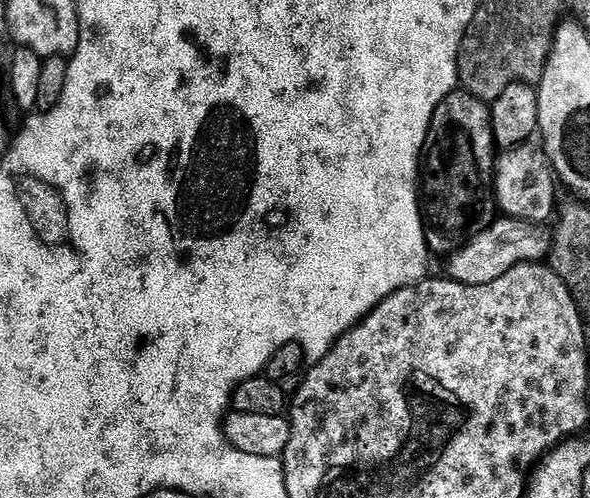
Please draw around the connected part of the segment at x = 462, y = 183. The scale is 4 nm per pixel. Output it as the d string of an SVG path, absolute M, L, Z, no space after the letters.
M458 89L450 93L445 100L439 105L439 109L435 109L435 113L431 117L431 125L427 133L427 141L421 150L421 170L419 172L419 202L421 204L421 224L423 229L429 227L429 234L425 236L427 245L433 243L430 252L435 247L441 247L438 256L445 257L450 253L457 251L465 243L470 243L472 239L478 235L477 223L481 223L481 207L485 207L485 193L491 189L494 182L494 164L495 164L495 144L493 142L493 120L491 111L481 100L474 98L473 95L466 93L464 90Z

